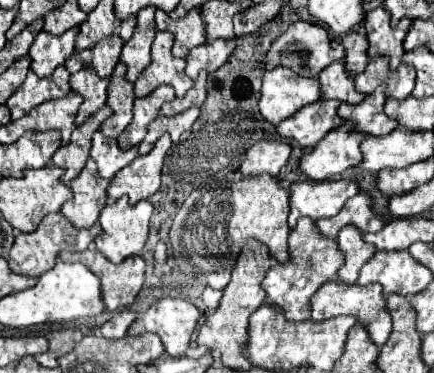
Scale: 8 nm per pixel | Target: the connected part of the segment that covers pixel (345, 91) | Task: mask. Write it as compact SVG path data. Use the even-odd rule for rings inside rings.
M333 61L327 69L319 73L319 83L323 87L323 97L321 99L339 99L343 103L361 103L365 95L361 91L355 91L353 77L347 75L345 61Z

